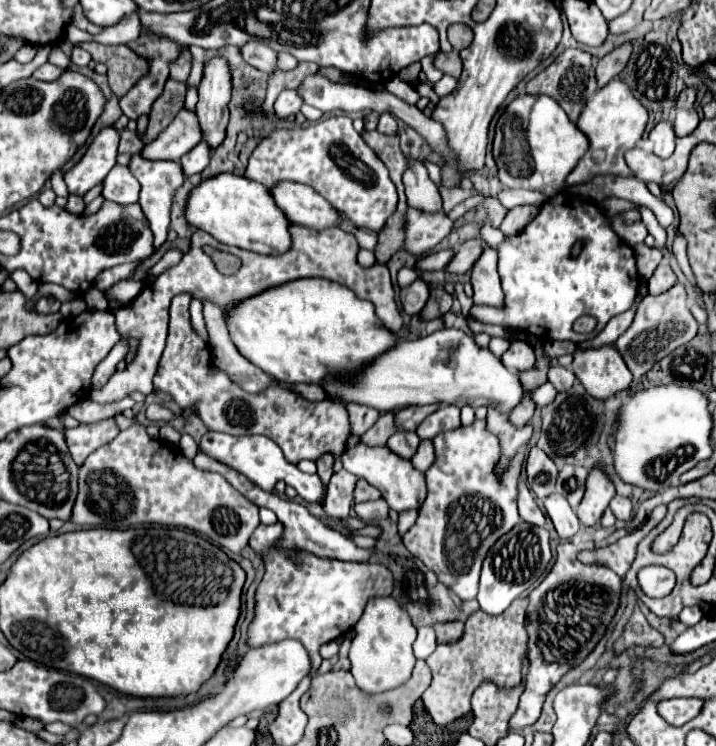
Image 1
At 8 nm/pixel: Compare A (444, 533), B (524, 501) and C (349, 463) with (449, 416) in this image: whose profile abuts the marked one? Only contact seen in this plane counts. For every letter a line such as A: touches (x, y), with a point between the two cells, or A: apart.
A: touches (446, 431)
B: apart
C: apart

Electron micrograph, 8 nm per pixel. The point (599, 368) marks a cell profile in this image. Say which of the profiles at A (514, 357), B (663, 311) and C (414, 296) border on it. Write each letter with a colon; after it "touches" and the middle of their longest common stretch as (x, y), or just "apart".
A: apart
B: touches (625, 362)
C: apart

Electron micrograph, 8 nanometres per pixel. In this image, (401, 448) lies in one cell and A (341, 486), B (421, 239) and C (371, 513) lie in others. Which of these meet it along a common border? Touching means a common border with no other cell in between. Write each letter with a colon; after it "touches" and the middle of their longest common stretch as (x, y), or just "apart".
A: apart
B: apart
C: apart

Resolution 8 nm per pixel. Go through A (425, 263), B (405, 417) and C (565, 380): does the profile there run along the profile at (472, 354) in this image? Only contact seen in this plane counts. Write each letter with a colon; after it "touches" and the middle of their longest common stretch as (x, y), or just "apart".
A: apart
B: touches (416, 404)
C: touches (553, 386)

